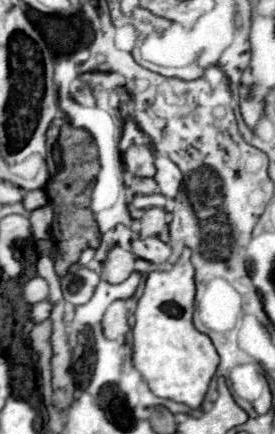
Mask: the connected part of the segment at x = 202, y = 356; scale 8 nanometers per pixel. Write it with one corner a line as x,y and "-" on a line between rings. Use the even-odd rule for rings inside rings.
185,248
179,262
171,270
151,272
147,276
145,290
135,314
127,314
129,332
115,340
123,346
123,368
125,358
129,356
131,364
135,364
155,396
187,404
191,410
195,410
201,406
209,382
215,376
219,354
211,338
193,326
195,268
189,258
191,250

